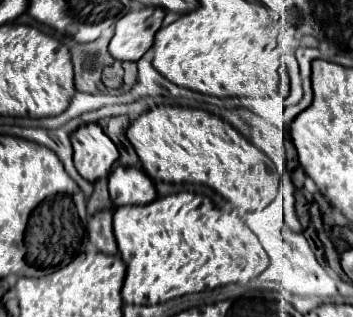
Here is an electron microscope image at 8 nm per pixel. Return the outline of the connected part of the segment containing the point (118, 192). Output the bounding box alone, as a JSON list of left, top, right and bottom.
[109,166,157,206]

